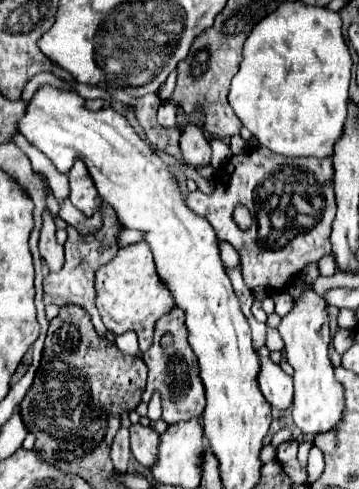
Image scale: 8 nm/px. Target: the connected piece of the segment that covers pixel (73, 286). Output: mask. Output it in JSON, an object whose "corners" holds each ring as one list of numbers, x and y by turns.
{"corners":[[101,203,101,217,103,217,103,227,101,231,95,231,91,235,85,235,81,241,77,241,77,231,73,227,67,227,67,243,65,243,65,265,59,273,51,273,43,279,43,301,45,305,55,303,59,307,63,307,65,303,75,303,81,305,89,315,91,321,95,325,95,329,99,331,99,335,107,335,105,325,101,323,99,311,95,307,95,285,93,285,93,277,95,271,109,263,117,251,121,249,119,245,119,233,121,233,121,225,117,223,117,215,113,215,113,207,105,207,105,203]]}

